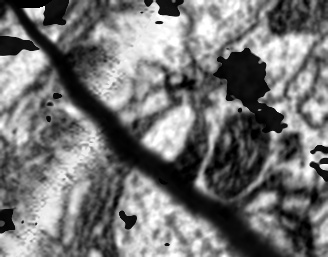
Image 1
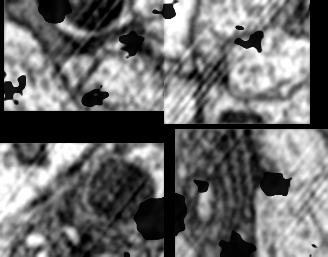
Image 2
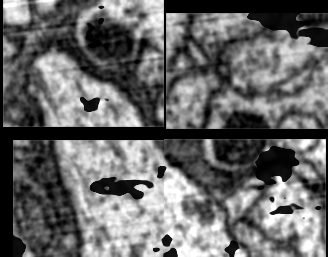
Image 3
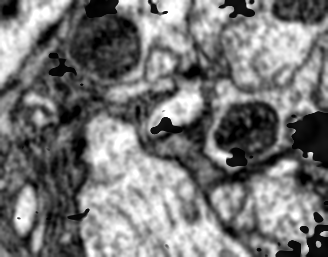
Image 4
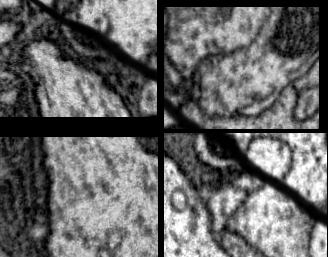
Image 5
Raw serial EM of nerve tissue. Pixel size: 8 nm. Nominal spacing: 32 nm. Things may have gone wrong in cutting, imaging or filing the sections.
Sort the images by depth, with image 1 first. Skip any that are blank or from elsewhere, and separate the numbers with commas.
1, 4, 2, 5, 3

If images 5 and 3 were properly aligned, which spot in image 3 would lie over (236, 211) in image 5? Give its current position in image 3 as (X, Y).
(248, 209)

